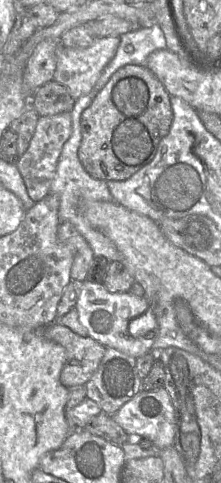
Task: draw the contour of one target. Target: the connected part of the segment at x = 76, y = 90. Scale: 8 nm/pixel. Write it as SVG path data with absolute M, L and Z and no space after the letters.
M118 36L96 38L88 48L67 48L59 43L53 81L65 86L75 100L89 94L119 44Z

